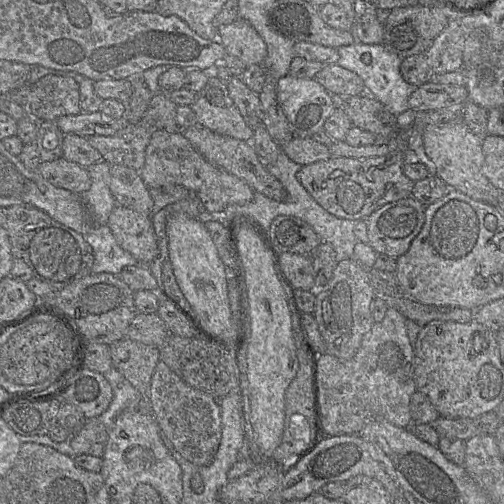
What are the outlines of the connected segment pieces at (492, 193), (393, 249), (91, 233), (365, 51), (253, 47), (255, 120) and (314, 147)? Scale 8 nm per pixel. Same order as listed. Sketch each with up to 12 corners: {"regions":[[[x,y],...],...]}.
{"regions":[[[463,119],[426,126],[422,141],[450,189],[495,203],[482,138]],[[411,196],[365,219],[377,254],[402,256],[422,229],[425,208]],[[107,224],[84,237],[93,249],[92,273],[118,275],[139,265]],[[382,44],[337,48],[341,67],[395,116],[418,86]],[[246,20],[218,27],[227,55],[262,65],[264,40]],[[233,76],[228,92],[253,131],[262,123],[259,94]],[[293,136],[280,147],[301,166],[332,157],[312,137]]]}

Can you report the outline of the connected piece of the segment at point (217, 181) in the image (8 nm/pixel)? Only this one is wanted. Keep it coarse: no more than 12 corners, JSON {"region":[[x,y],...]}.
{"region":[[153,129],[139,174],[183,186],[209,212],[244,205],[246,182],[209,163],[182,132]]}

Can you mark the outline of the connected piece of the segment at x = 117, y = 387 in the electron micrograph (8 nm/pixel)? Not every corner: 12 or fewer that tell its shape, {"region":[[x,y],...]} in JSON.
{"region":[[114,367],[103,373],[113,399],[98,420],[108,427],[141,394]]}

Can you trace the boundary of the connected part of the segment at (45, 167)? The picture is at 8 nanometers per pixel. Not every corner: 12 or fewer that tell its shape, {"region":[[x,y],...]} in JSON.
{"region":[[63,157],[41,162],[49,183],[82,195],[91,187],[86,168]]}

